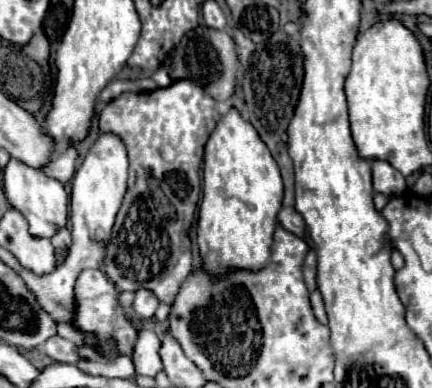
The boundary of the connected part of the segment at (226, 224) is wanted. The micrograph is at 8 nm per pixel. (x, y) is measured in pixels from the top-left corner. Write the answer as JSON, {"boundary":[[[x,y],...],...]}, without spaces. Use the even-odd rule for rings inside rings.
{"boundary":[[[238,109],[220,117],[204,147],[204,199],[198,217],[198,247],[212,275],[228,269],[264,267],[270,259],[276,215],[282,205],[282,177],[266,143]]]}

